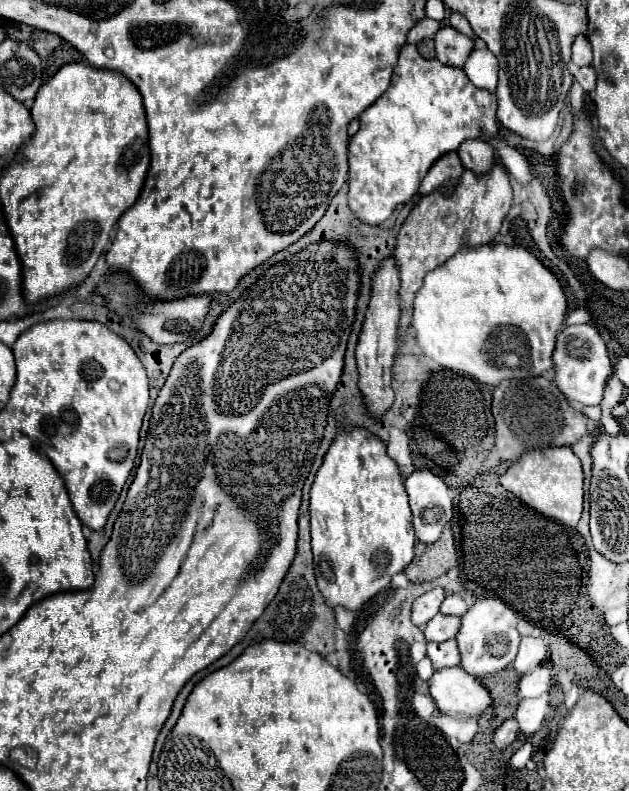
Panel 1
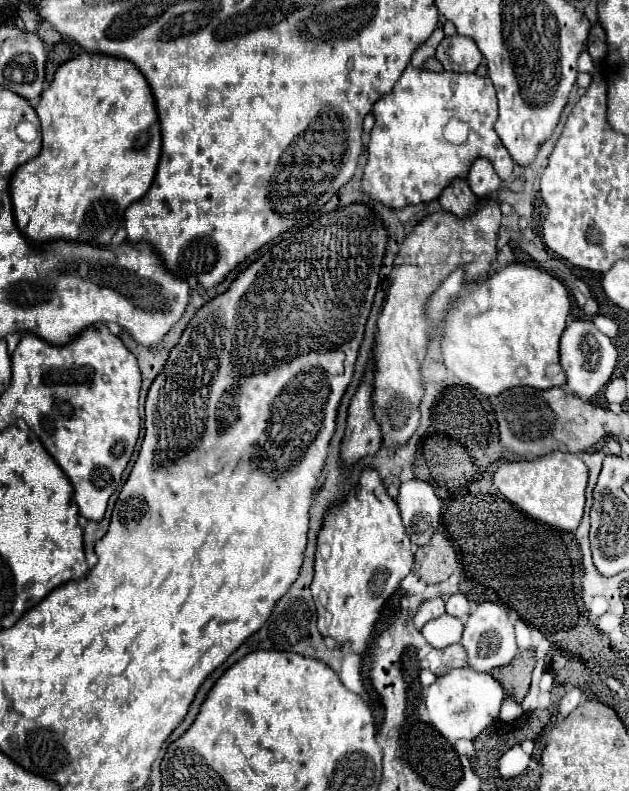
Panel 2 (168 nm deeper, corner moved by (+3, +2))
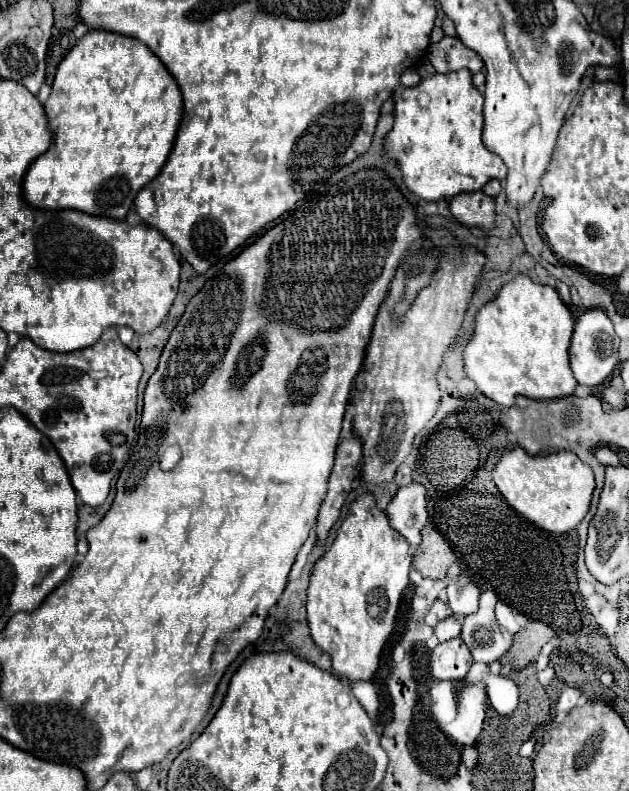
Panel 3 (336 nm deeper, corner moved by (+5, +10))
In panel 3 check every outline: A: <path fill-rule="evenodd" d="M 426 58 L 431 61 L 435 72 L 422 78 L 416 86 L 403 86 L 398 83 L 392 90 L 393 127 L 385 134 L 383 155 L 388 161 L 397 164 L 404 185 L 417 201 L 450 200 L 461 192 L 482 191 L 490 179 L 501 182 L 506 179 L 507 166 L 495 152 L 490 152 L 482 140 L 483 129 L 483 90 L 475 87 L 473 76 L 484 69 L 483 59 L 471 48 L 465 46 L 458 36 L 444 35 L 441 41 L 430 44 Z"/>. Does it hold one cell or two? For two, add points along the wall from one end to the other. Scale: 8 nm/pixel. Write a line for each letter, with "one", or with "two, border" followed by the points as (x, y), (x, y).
A: two, border (435, 71), (444, 72), (465, 67), (473, 75)

